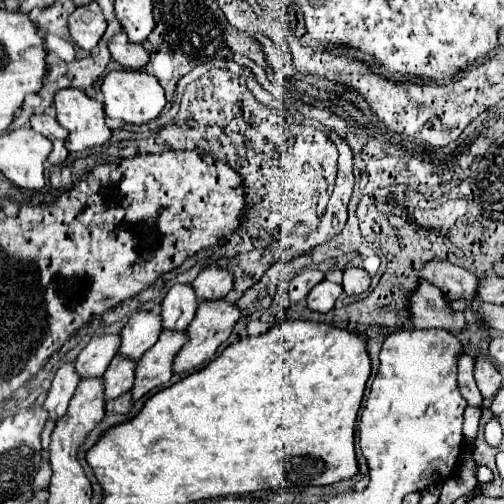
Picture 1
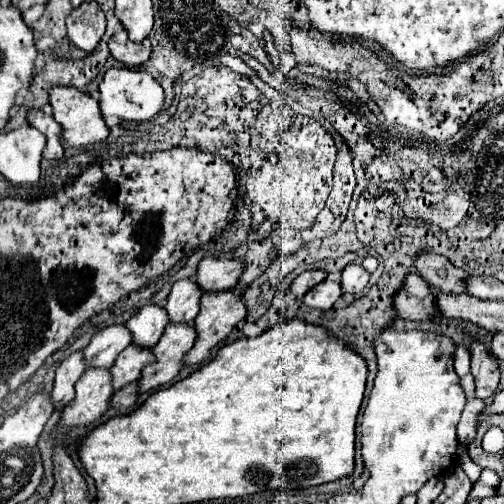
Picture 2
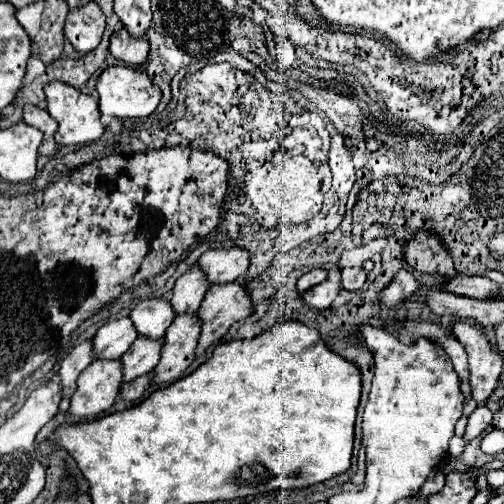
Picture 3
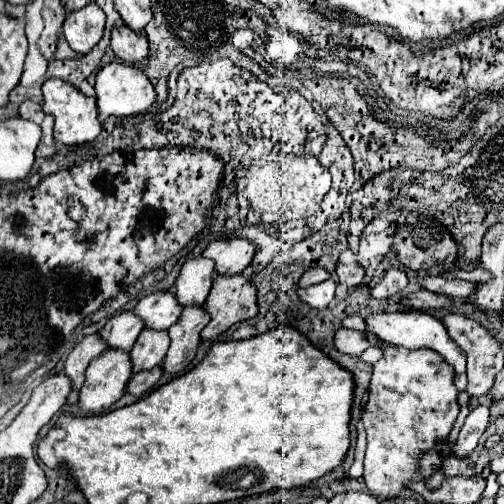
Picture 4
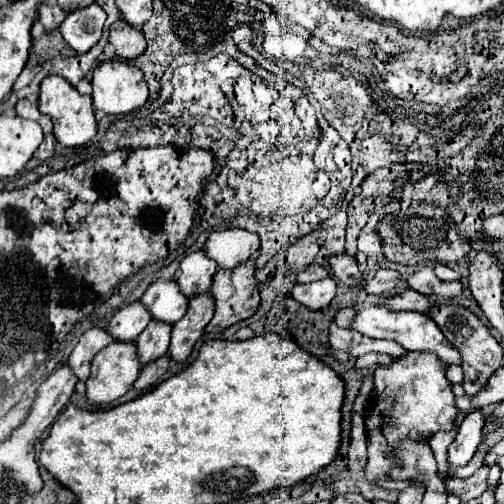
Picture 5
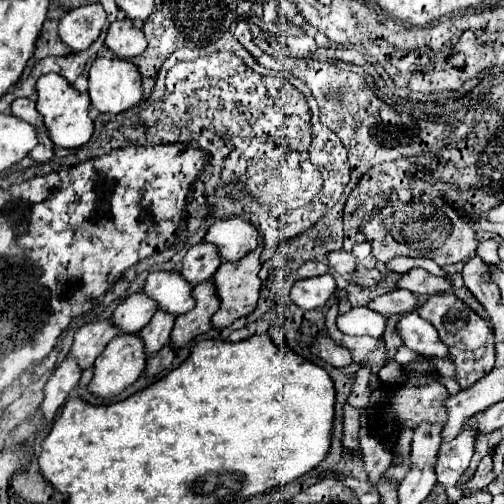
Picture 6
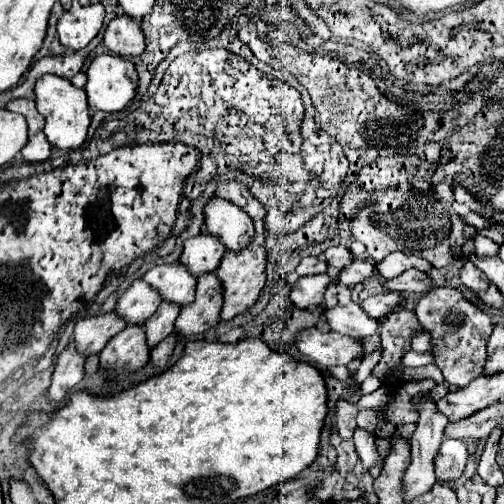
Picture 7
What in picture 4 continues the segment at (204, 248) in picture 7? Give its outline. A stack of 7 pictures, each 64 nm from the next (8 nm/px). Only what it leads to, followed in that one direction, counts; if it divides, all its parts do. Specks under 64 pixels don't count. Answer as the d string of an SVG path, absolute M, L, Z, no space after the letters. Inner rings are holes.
M194 256L190 260L186 260L182 264L182 270L180 270L180 276L176 278L176 296L180 300L182 306L196 306L196 304L204 304L208 292L210 292L210 286L212 286L212 280L214 280L214 264L212 260L204 258L204 256Z

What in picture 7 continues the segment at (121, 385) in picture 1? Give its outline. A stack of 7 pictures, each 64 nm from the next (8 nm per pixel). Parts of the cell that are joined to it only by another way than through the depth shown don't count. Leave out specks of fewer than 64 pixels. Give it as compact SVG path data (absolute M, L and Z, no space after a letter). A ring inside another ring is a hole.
M164 300L160 308L154 312L154 316L146 320L144 328L146 328L146 338L150 348L154 348L160 340L164 340L174 330L174 322L178 314L180 314L180 306L168 304L168 300Z

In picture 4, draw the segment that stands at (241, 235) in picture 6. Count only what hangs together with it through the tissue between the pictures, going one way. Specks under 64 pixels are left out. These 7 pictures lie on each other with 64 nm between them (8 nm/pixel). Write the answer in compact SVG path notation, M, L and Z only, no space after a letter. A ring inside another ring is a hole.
M216 238L202 252L216 262L216 274L240 274L256 254L256 242L248 238Z

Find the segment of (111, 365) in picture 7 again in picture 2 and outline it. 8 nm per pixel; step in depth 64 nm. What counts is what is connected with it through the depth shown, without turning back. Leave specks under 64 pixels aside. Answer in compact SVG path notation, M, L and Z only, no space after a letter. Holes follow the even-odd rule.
M88 368L76 382L76 396L64 408L60 426L72 428L76 424L96 424L100 416L110 408L112 398L112 374L102 368Z

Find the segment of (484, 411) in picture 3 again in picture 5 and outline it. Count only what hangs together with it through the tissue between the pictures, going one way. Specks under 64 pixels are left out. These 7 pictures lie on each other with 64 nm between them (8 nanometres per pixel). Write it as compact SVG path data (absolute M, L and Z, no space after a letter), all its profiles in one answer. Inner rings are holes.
M484 410L472 412L464 418L456 440L448 446L448 470L444 474L444 480L452 476L452 470L456 470L458 466L466 466L470 462L480 444L482 428L484 428Z

